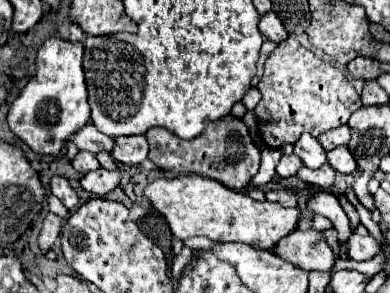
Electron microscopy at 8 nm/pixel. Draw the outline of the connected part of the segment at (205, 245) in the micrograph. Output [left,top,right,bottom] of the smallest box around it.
[184,236,217,250]

